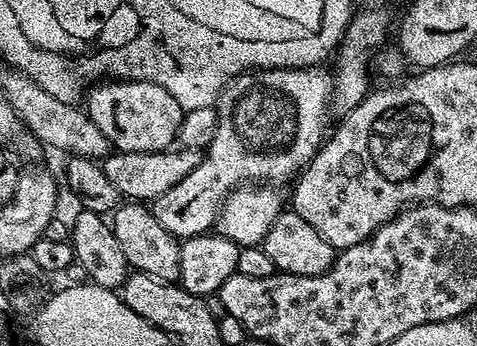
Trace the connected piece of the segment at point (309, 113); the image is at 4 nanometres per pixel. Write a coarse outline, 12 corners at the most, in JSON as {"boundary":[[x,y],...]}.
{"boundary":[[252,69],[219,95],[201,163],[153,202],[174,237],[322,149],[333,77]]}

